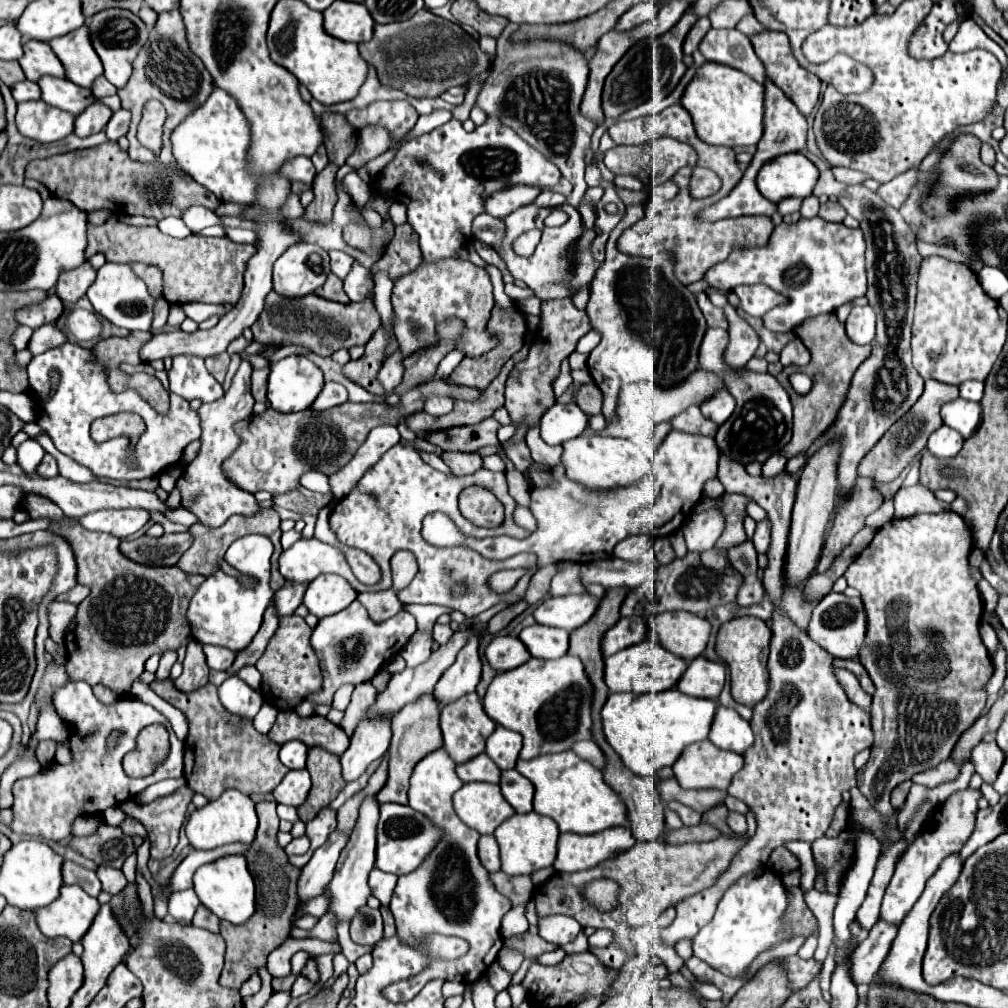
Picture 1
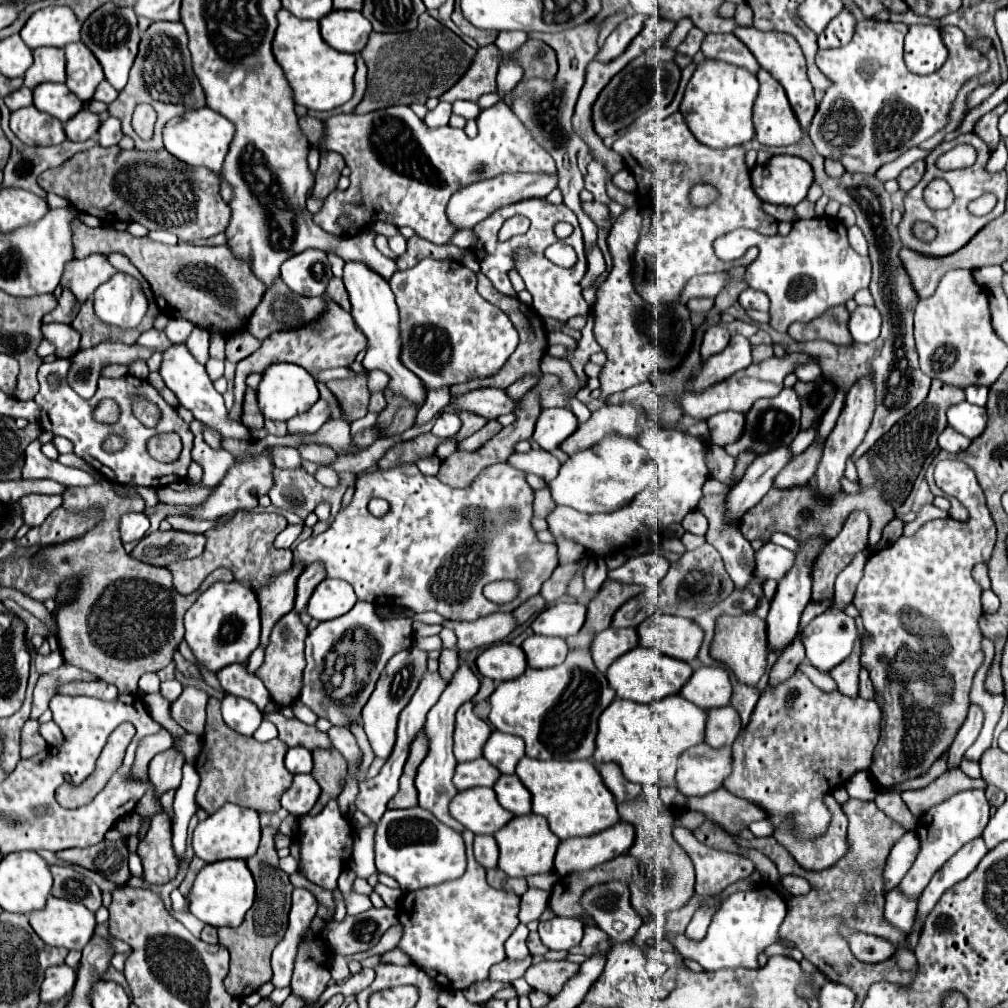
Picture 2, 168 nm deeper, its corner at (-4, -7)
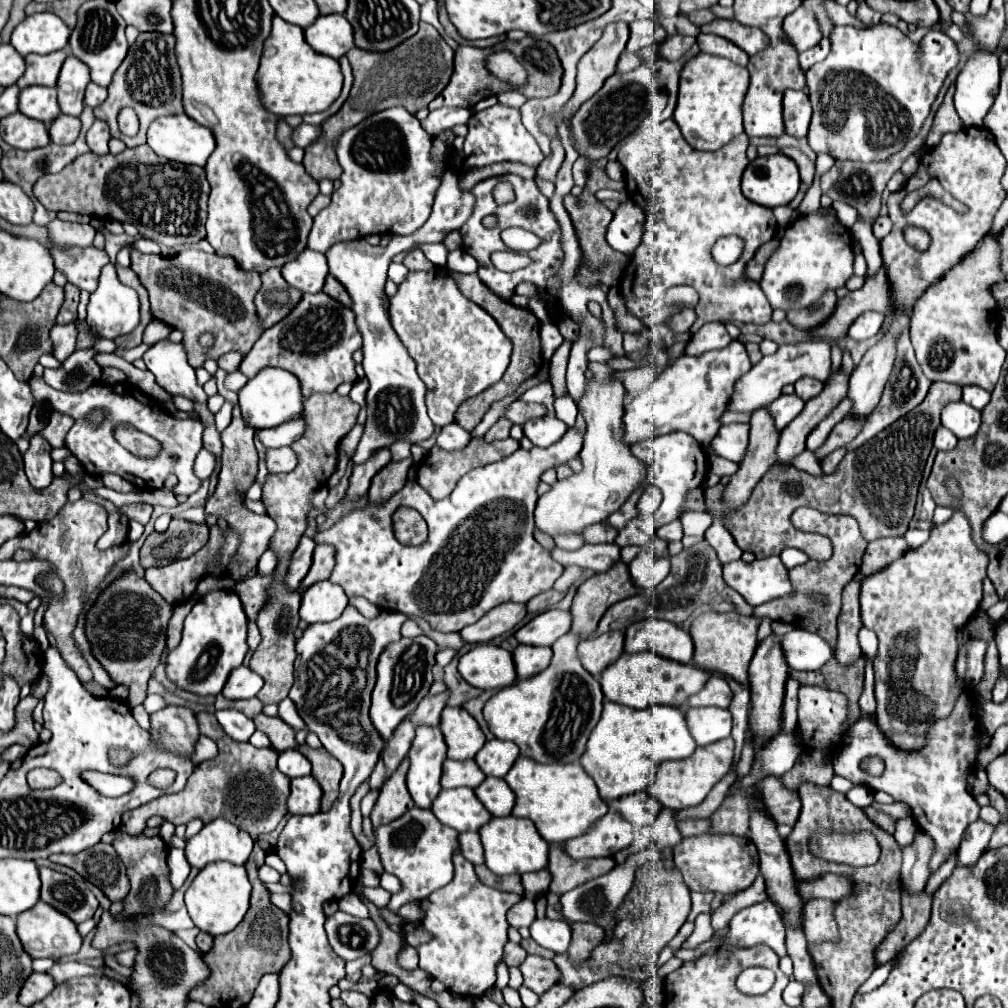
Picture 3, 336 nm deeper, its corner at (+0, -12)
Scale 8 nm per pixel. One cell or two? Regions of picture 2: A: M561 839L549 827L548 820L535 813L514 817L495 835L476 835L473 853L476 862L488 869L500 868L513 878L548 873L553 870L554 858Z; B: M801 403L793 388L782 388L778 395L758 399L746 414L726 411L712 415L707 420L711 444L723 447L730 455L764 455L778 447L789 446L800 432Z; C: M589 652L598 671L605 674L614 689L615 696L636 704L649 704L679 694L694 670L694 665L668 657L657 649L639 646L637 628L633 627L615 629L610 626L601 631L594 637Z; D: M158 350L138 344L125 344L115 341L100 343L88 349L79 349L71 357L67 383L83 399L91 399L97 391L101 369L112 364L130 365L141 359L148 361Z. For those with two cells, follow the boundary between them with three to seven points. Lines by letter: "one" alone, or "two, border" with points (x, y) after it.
A: two, border (493, 835), (498, 847), (497, 867)
B: two, border (745, 414), (744, 424), (739, 436), (733, 442), (723, 447)
C: two, border (638, 646), (634, 646), (619, 656), (605, 670), (605, 673)
D: one

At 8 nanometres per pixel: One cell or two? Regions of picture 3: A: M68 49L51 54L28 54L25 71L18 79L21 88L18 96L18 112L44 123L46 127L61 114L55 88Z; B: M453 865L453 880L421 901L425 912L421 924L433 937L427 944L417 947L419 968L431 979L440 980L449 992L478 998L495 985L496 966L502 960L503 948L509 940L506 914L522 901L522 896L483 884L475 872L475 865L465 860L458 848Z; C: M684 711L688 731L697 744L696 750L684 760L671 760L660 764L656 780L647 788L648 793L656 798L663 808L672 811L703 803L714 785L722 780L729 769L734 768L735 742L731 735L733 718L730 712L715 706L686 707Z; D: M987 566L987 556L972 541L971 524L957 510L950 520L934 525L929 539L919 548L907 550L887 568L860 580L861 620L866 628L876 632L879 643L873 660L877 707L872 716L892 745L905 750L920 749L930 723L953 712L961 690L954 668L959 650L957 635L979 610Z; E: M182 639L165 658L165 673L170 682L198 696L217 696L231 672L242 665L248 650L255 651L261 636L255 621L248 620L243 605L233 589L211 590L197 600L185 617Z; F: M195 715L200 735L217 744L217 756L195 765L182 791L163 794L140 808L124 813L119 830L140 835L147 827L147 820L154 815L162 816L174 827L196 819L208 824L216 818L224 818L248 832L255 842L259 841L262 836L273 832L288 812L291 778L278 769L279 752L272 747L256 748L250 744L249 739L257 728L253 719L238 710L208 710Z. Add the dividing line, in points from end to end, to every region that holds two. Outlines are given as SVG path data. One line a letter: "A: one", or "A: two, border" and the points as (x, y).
A: two, border (54, 87), (33, 84), (21, 89)
B: one
C: two, border (731, 735), (712, 743), (697, 746)
D: one
E: two, border (248, 620), (246, 623), (246, 642), (249, 648)
F: two, border (214, 711), (219, 725), (232, 738), (238, 741), (248, 741)

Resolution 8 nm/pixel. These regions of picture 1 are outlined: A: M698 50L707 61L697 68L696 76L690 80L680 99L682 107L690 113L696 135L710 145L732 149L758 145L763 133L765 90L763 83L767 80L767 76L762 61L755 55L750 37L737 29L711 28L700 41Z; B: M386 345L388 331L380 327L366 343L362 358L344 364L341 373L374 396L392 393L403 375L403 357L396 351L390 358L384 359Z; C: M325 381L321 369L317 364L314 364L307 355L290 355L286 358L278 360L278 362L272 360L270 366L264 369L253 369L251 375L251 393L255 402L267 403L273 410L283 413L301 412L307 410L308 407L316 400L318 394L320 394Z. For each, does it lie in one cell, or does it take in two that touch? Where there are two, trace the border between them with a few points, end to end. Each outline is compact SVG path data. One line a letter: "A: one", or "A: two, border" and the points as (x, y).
A: two, border (707, 61), (721, 62), (735, 67), (762, 84)
B: two, border (385, 359), (377, 371), (376, 380), (386, 393)
C: two, border (269, 367), (265, 390), (267, 402)

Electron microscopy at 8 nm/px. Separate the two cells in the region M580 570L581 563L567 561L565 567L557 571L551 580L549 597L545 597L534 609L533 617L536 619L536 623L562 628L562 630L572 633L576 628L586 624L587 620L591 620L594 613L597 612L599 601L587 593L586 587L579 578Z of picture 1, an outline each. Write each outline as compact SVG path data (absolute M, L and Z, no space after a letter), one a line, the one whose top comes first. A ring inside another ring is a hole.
M565 562L565 567L557 571L551 580L549 596L558 597L570 594L586 594L586 587L583 586L579 578L580 570L581 563Z
M589 593L549 596L537 605L533 617L538 624L562 628L572 633L576 628L586 624L587 620L591 620L597 612L598 603L599 601L596 601Z

